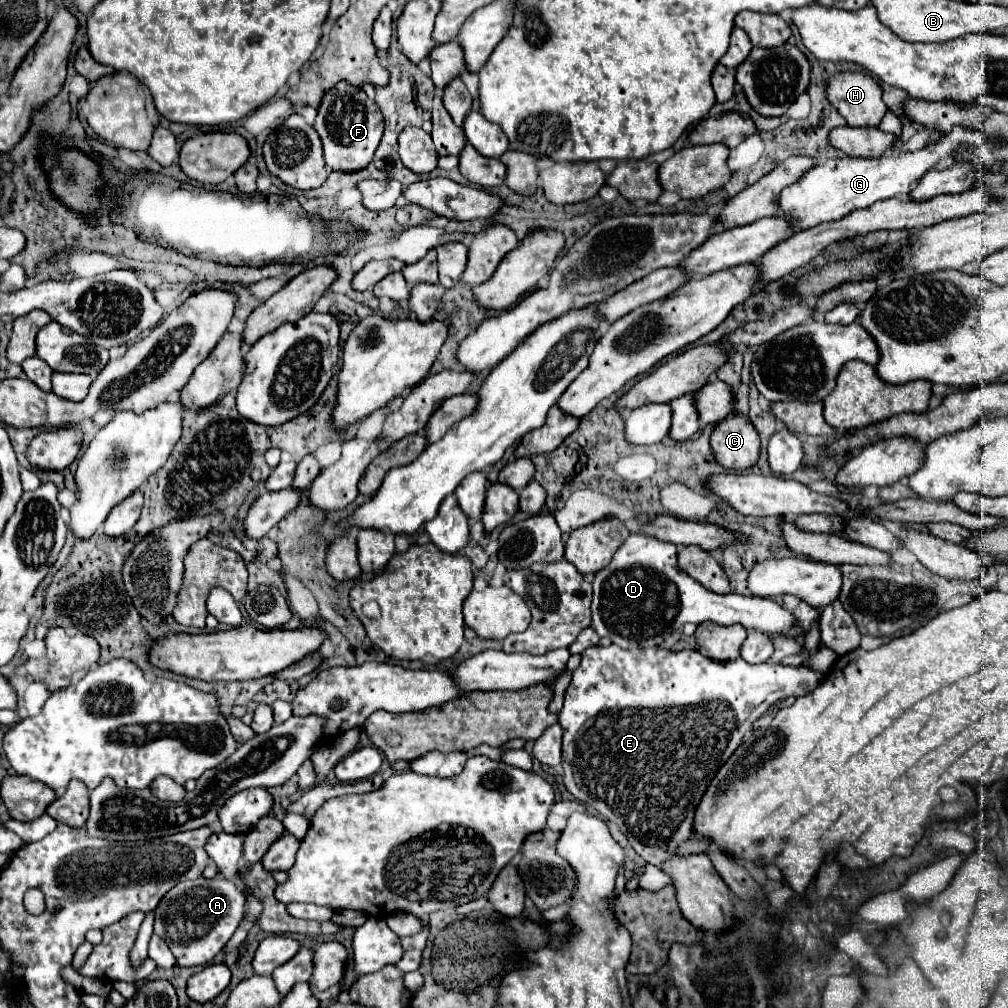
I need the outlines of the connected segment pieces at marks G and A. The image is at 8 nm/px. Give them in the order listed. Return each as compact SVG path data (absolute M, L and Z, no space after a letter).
M955 126L949 134L943 134L935 144L929 144L921 150L915 152L899 152L891 156L881 156L881 158L833 158L827 162L819 162L815 168L811 168L799 182L791 184L781 192L779 204L781 204L781 214L789 214L797 220L797 226L801 230L813 228L821 222L831 222L839 220L853 210L869 208L871 204L885 200L885 198L907 198L911 194L911 188L929 172L933 170L939 160L953 158L959 146L971 148L971 146L981 146L987 142L999 140L997 136L983 136L981 132L965 126Z
M197 878L179 882L155 908L155 934L161 936L177 958L177 966L209 964L235 934L245 916L245 894L225 878Z

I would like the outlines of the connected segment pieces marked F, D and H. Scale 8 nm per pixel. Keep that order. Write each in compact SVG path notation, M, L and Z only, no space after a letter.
M341 80L335 88L323 94L323 100L317 108L317 118L313 128L317 130L323 150L325 150L325 162L331 170L341 172L355 172L365 168L365 164L371 162L381 136L383 136L383 114L379 112L377 104L353 84L347 84L347 80Z
M629 534L627 542L615 552L611 564L593 578L593 622L591 628L621 648L661 646L667 636L681 630L687 622L715 622L719 626L741 624L767 636L787 634L799 622L771 598L715 594L677 566L677 546L651 536Z
M839 72L825 84L831 106L847 120L849 126L879 126L887 112L881 100L881 86L869 74Z

